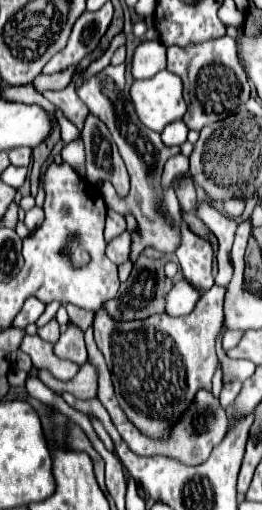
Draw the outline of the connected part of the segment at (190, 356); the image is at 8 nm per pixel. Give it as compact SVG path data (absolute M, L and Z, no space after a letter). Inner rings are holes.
M213 285L209 291L201 295L195 309L185 317L169 317L167 313L159 313L147 317L145 321L113 321L105 307L95 313L95 343L105 355L107 367L111 371L111 381L119 399L121 409L145 435L159 439L167 435L167 429L177 421L181 411L189 407L195 393L203 389L211 389L211 379L217 367L217 353L215 353L215 339L221 329L223 321L223 299L225 287Z

